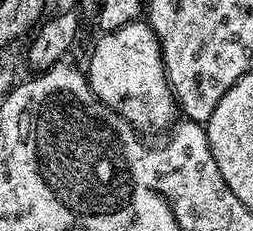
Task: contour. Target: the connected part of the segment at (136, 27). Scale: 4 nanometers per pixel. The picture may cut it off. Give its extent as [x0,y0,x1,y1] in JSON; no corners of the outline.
[87,20,179,135]

